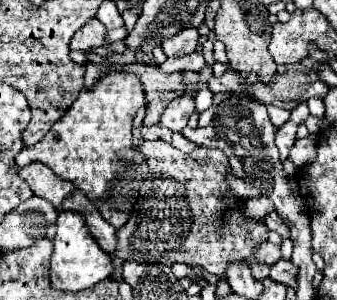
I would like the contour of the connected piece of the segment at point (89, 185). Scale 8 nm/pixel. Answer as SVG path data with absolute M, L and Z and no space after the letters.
M109 73L93 89L81 91L63 119L33 147L23 147L17 161L39 161L61 179L71 181L113 227L123 227L131 217L139 187L149 165L131 143L131 123L145 105L143 83L133 73Z

